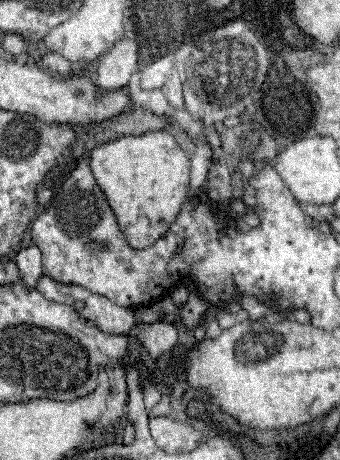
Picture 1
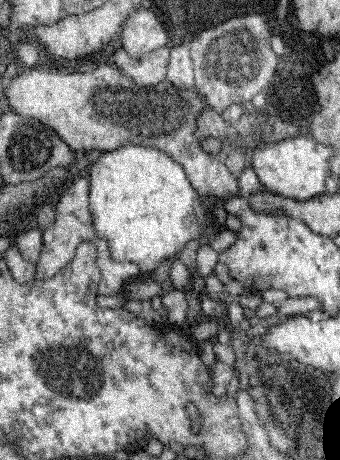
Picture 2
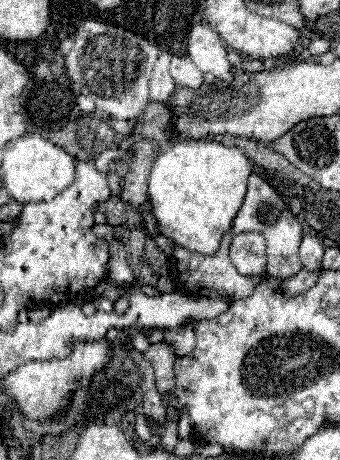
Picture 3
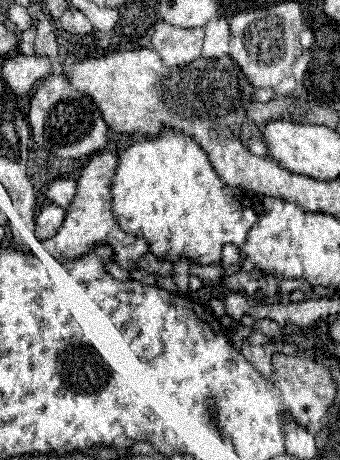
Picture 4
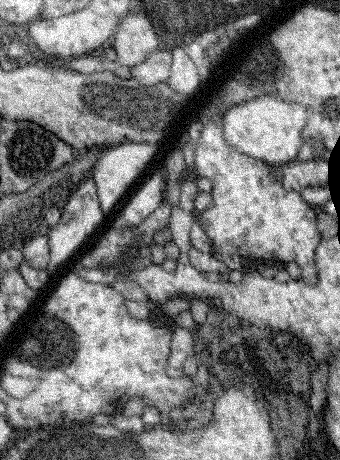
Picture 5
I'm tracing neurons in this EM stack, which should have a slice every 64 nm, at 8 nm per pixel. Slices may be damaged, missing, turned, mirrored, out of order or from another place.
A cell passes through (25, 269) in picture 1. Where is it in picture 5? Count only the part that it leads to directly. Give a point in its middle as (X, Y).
(36, 252)

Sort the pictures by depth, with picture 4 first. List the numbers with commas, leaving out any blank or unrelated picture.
4, 2, 5, 3, 1

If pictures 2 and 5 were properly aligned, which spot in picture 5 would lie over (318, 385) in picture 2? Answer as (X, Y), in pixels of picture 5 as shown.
(302, 349)

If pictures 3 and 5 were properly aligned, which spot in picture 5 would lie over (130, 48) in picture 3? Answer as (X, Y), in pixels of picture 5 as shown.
(213, 48)

